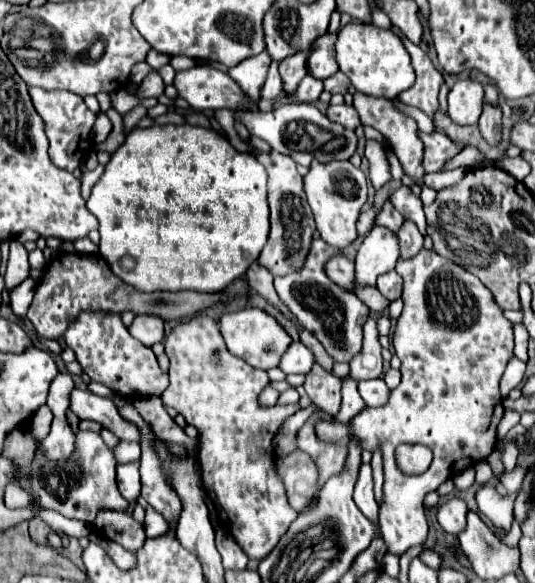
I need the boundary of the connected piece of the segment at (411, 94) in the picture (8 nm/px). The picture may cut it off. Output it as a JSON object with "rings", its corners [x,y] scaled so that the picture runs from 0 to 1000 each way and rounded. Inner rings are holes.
{"rings":[[[731,45],[731,51],[753,69],[761,89],[768,93],[768,103],[772,103],[772,117],[779,123],[779,137],[776,144],[750,158],[746,161],[746,172],[761,182],[776,182],[783,189],[791,189],[806,206],[813,202],[813,192],[821,189],[821,172],[817,172],[817,161],[821,161],[821,151],[824,144],[832,141],[828,137],[828,123],[817,120],[809,113],[809,106],[802,103],[798,89],[791,82],[783,82],[779,75],[764,72],[757,65],[757,58],[750,58],[750,51],[742,51],[742,45]]]}

